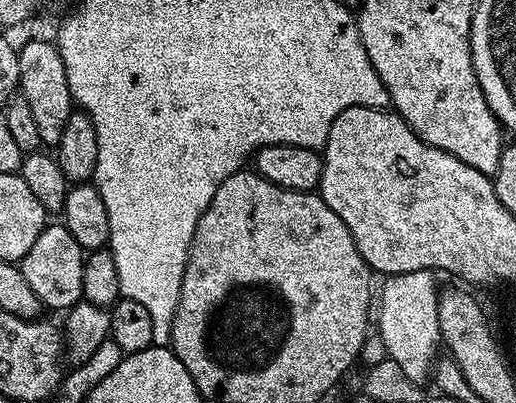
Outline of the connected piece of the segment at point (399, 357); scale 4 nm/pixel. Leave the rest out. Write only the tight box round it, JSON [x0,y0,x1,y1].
[377,269,442,382]

